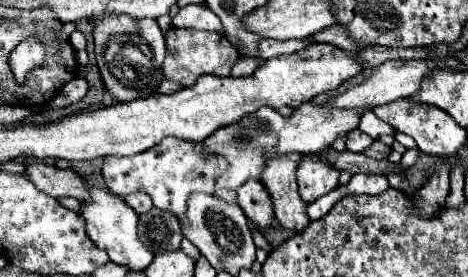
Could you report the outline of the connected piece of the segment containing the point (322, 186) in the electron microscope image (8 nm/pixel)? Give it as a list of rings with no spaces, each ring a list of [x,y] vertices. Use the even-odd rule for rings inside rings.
[[[304,158],[296,172],[300,198],[306,204],[310,204],[316,198],[328,194],[338,186],[338,176],[340,176],[340,170],[332,168],[328,162],[316,160],[316,158]]]

